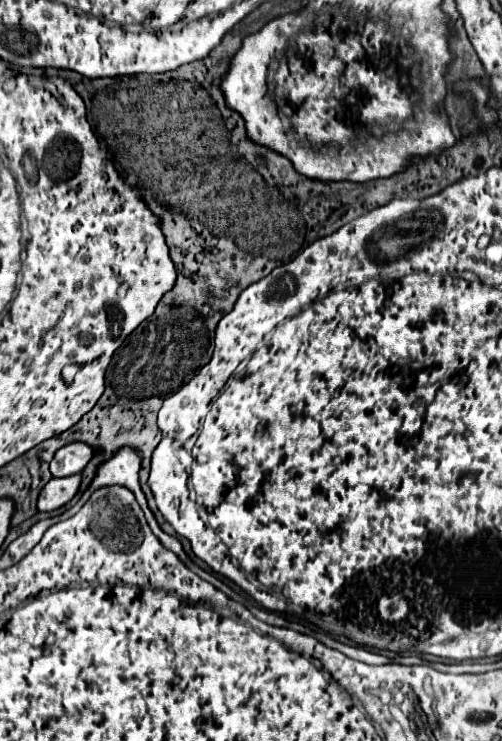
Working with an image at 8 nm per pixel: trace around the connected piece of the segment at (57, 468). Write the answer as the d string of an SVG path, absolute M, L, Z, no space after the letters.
M84 441L68 443L56 451L50 463L50 471L54 477L68 477L80 473L90 459L92 459L92 447L88 443Z

